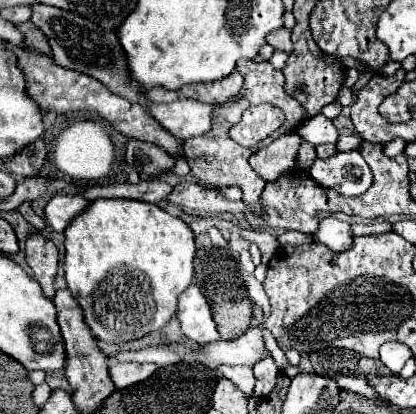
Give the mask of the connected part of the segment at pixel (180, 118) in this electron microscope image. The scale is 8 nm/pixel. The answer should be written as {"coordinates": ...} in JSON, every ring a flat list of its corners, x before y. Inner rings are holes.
{"coordinates":[[178,99,166,105,148,105,148,111,164,125,174,137,190,139,212,129,212,105,206,105,196,99]]}

